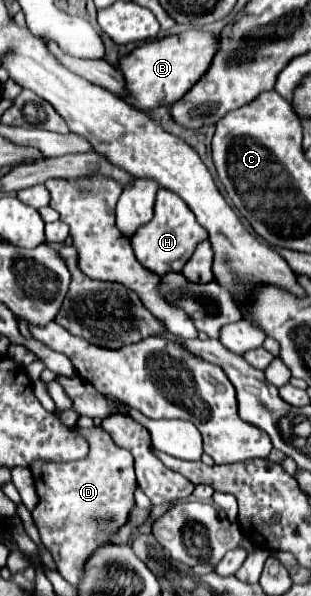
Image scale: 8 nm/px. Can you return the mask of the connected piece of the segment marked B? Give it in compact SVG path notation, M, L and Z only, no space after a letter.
M184 30L176 36L164 36L154 42L146 42L136 48L132 54L120 60L120 72L124 74L128 92L132 98L126 98L138 110L152 110L158 106L170 106L180 100L212 64L214 54L218 52L220 36L202 30Z

